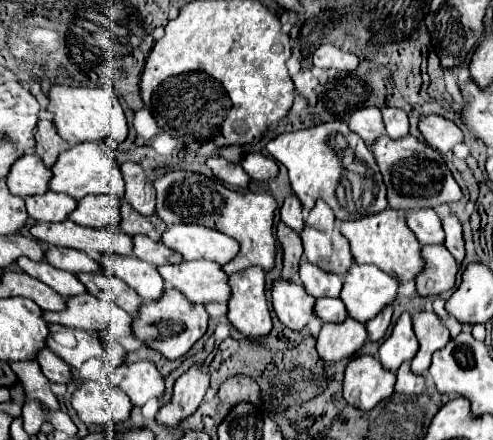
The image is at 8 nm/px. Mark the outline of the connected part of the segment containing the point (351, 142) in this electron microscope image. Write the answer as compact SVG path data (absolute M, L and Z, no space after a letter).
M330 121L330 123L322 123L322 125L316 125L316 127L310 127L310 129L302 129L302 131L278 135L276 139L272 139L266 145L266 149L268 149L268 153L278 163L282 163L288 169L292 191L300 199L300 203L302 203L302 207L304 207L306 213L314 207L314 203L318 199L324 199L332 207L332 211L334 211L334 215L336 215L338 221L350 221L350 219L356 219L360 215L360 213L346 211L338 203L338 199L336 199L336 187L340 185L340 179L342 179L342 155L344 155L346 149L350 149L356 159L364 161L366 167L370 167L370 171L376 175L376 183L378 183L378 189L380 189L378 191L378 207L366 207L362 215L374 215L374 213L380 213L380 211L384 211L388 207L386 189L384 189L384 183L382 183L382 177L380 177L378 165L376 165L370 149L342 121Z

